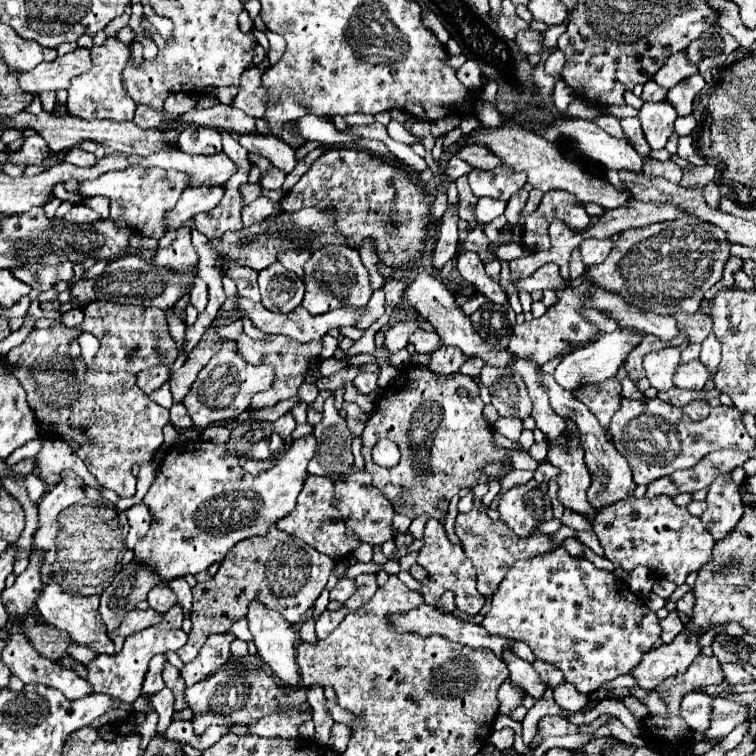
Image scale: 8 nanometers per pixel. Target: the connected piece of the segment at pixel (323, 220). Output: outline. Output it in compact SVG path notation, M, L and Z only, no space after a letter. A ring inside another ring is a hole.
M302 208L294 214L282 212L274 218L266 218L262 224L254 224L252 228L248 226L238 232L226 232L222 240L210 242L210 246L218 250L224 260L236 260L240 264L252 266L258 272L274 264L280 252L286 250L314 252L322 248L322 244L346 244L346 240L338 240L338 236L334 236L334 212L322 212L320 208Z

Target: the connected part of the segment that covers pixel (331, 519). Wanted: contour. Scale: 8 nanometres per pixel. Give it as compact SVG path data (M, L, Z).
M308 476L300 496L298 496L298 504L296 508L290 512L290 516L278 520L276 528L306 542L308 546L316 548L320 554L326 554L330 556L332 560L338 560L338 558L348 558L352 556L352 552L356 550L356 546L360 544L358 538L350 538L346 534L346 520L344 516L334 508L332 504L334 500L334 484L332 480L326 480L326 478L320 478L320 476Z

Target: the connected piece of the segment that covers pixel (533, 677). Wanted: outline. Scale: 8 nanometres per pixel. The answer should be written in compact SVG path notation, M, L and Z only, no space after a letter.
M506 652L506 664L508 664L508 670L510 670L510 680L514 686L518 688L524 688L526 694L530 694L532 698L540 698L544 694L544 690L548 688L546 682L540 680L538 672L532 668L532 664L524 662L522 658L518 658L516 654L512 652Z

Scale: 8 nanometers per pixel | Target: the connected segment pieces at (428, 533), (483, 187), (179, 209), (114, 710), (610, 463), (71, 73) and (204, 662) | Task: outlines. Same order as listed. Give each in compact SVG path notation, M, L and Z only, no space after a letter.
M428 520L426 522L426 530L424 530L424 544L422 548L418 550L418 558L416 562L428 572L430 580L426 584L422 584L420 588L420 594L424 596L424 602L428 606L434 606L438 602L438 598L446 592L446 590L452 590L454 592L454 598L456 598L456 608L468 616L476 616L486 598L476 590L476 580L474 580L474 568L468 560L468 556L464 554L464 550L458 546L458 544L452 544L448 540L448 534L444 530L444 524L438 522L438 520Z
M506 164L488 172L474 168L468 174L468 182L476 198L488 196L496 200L508 200L514 192L518 192L526 184L526 172L518 172Z
M210 186L210 188L186 188L176 202L176 206L166 214L166 230L178 230L198 212L208 212L222 200L224 186Z
M176 604L164 614L164 620L158 626L146 628L142 632L136 632L134 636L128 636L120 654L116 654L116 656L96 656L92 662L84 664L84 668L88 670L84 680L92 686L92 692L94 694L108 694L112 698L118 698L118 702L120 702L118 706L112 706L104 716L94 720L90 724L90 728L102 728L106 724L116 724L120 720L126 720L132 714L132 704L142 694L142 680L146 676L150 658L156 656L156 654L170 652L170 650L180 650L186 644L188 636L182 630L182 620L184 620L182 608Z
M544 374L544 386L550 394L550 404L552 408L562 416L562 418L570 418L576 426L578 426L578 432L580 432L580 442L582 442L582 448L584 448L584 454L586 454L586 466L588 470L592 472L592 486L588 490L588 500L594 508L600 508L600 506L606 506L606 504L612 504L612 502L618 502L618 500L624 500L626 496L632 494L632 490L636 488L634 480L632 480L632 472L630 472L630 466L626 462L626 458L622 458L618 454L618 450L614 448L614 442L608 440L608 434L602 432L602 426L598 424L596 416L580 402L576 400L568 390L562 390L558 388L558 382Z
M76 48L66 56L58 56L54 62L42 62L38 64L38 68L20 74L18 86L26 94L68 90L70 80L78 74L88 72L90 66L90 52L84 48Z
M232 632L210 636L210 640L206 640L206 644L200 648L198 656L192 662L184 664L184 668L180 670L186 686L192 686L218 672L230 660L230 644L234 638L236 636Z

